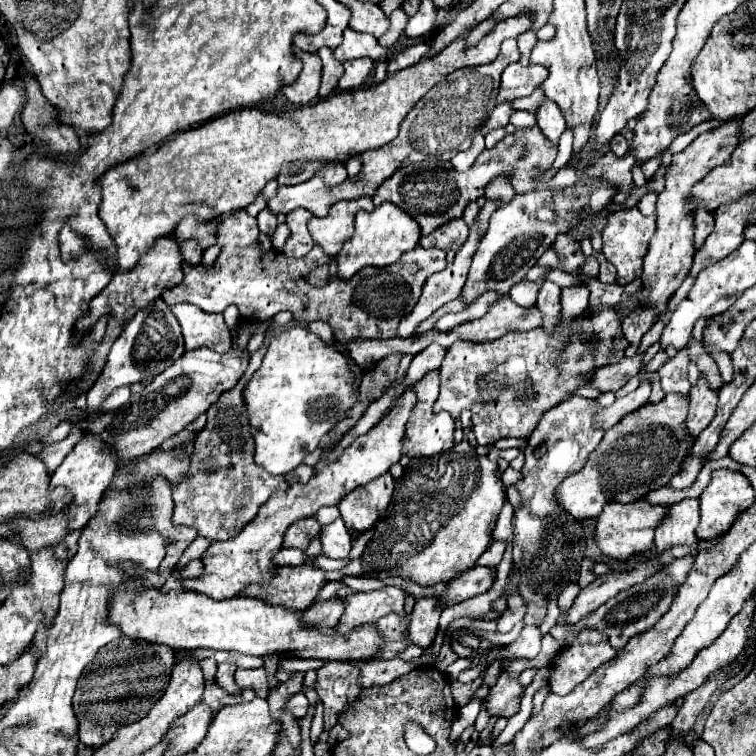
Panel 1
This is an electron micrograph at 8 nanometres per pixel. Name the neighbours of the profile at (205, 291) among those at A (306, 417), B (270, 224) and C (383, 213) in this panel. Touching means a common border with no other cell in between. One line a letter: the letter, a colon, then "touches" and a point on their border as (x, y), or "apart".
A: touches (301, 323)
B: touches (257, 225)
C: touches (370, 265)

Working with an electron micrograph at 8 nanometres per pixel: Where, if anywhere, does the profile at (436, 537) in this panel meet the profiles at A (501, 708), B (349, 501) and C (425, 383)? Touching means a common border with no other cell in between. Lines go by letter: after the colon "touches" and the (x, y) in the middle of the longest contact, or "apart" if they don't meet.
A: apart
B: touches (387, 505)
C: touches (434, 454)

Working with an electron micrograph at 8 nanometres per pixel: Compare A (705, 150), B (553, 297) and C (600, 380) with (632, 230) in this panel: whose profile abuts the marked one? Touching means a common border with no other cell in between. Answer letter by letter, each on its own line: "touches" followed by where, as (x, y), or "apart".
A: touches (648, 246)
B: apart
C: apart

